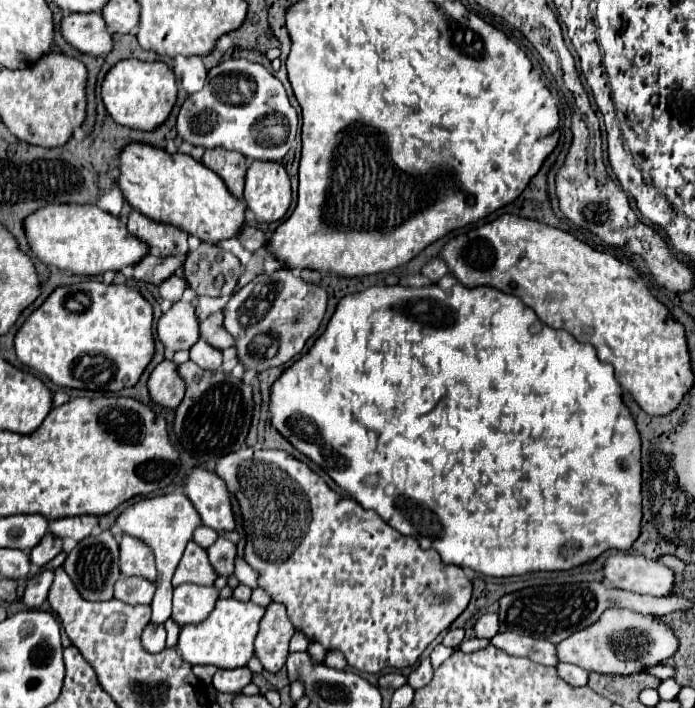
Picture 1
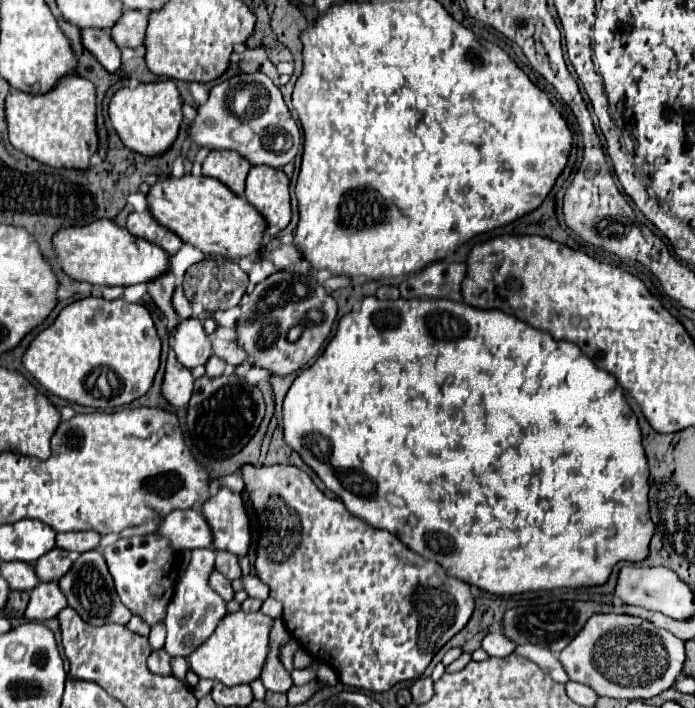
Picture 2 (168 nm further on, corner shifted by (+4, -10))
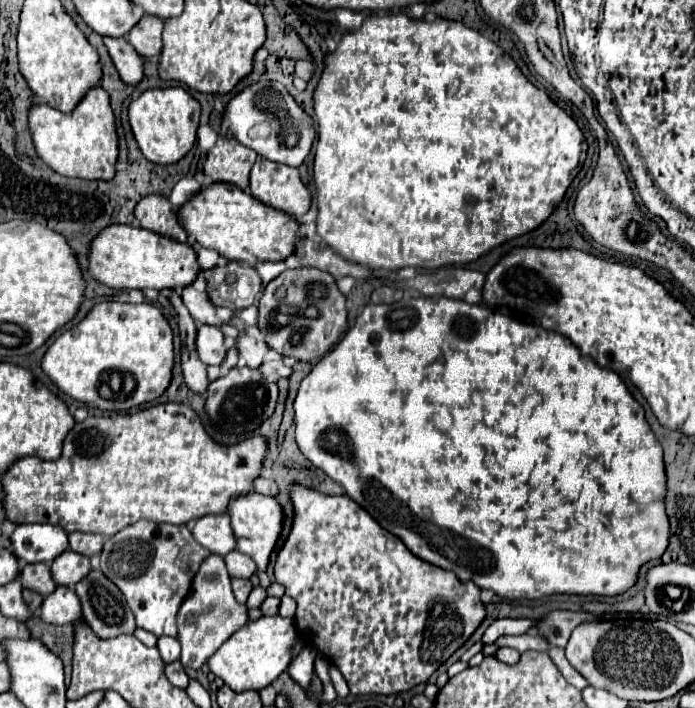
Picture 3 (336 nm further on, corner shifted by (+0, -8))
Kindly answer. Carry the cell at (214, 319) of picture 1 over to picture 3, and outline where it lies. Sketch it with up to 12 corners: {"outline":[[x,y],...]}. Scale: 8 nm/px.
{"outline":[[246,333],[236,339],[240,361],[258,369],[268,345]]}

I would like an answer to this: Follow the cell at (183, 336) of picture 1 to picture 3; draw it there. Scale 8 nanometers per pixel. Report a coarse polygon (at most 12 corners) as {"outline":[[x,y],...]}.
{"outline":[[198,325],[196,353],[206,365],[224,361],[224,335]]}

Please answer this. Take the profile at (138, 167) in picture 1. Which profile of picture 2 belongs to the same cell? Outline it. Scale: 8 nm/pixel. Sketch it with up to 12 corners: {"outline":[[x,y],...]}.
{"outline":[[214,177],[158,179],[154,219],[204,255],[262,251],[266,219]]}

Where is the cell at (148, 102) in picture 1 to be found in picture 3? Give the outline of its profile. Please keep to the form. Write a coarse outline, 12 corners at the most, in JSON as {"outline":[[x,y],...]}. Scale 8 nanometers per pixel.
{"outline":[[182,87],[128,105],[144,157],[168,165],[196,141],[198,101]]}

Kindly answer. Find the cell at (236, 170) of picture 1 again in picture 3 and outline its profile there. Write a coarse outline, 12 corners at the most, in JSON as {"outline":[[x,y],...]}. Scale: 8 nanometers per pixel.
{"outline":[[234,137],[208,151],[204,173],[212,181],[248,189],[256,153]]}

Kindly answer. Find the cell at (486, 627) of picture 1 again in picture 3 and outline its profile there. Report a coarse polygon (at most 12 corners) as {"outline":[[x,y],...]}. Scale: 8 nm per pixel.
{"outline":[[500,647],[496,659],[516,663],[520,653],[510,647]]}

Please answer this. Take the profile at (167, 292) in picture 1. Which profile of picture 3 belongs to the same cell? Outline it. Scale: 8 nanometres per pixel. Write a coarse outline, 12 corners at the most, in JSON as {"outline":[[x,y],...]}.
{"outline":[[184,287],[182,301],[196,323],[222,325],[214,305],[194,287]]}

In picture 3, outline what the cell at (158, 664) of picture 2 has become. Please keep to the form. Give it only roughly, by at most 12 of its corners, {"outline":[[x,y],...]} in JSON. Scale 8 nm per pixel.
{"outline":[[180,661],[164,663],[168,681],[180,689],[186,689],[188,675]]}

